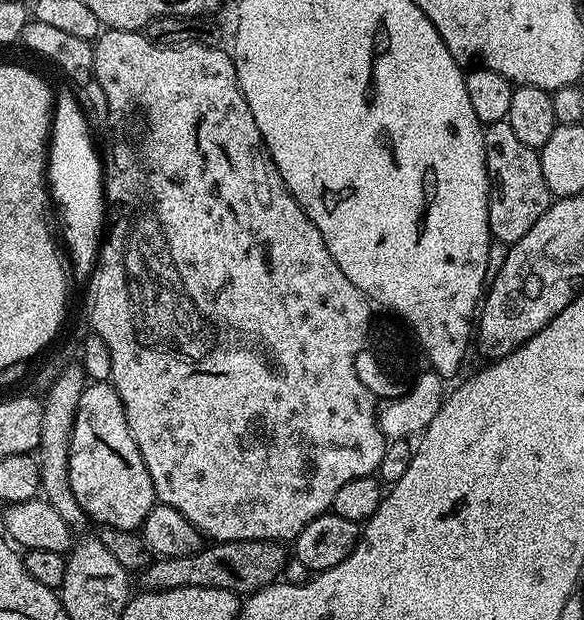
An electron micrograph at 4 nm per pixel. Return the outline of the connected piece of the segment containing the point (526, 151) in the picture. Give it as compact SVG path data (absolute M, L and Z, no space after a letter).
M492 122L484 129L485 164L491 192L487 200L489 228L492 239L510 244L521 240L537 220L551 207L553 196L545 184L545 172L541 172L539 150L524 144L513 132L509 123Z

